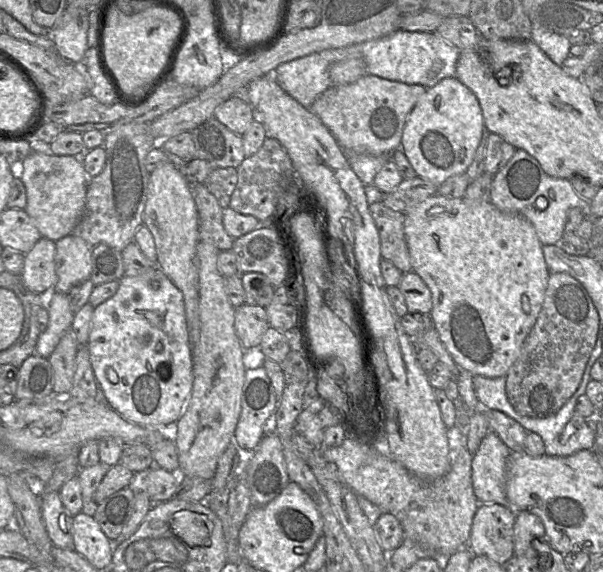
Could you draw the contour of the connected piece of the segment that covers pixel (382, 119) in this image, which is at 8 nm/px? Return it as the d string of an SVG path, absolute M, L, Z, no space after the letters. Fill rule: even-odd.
M366 74L353 83L331 85L309 109L330 130L344 152L386 156L401 148L408 114L427 89L420 84L407 84Z

